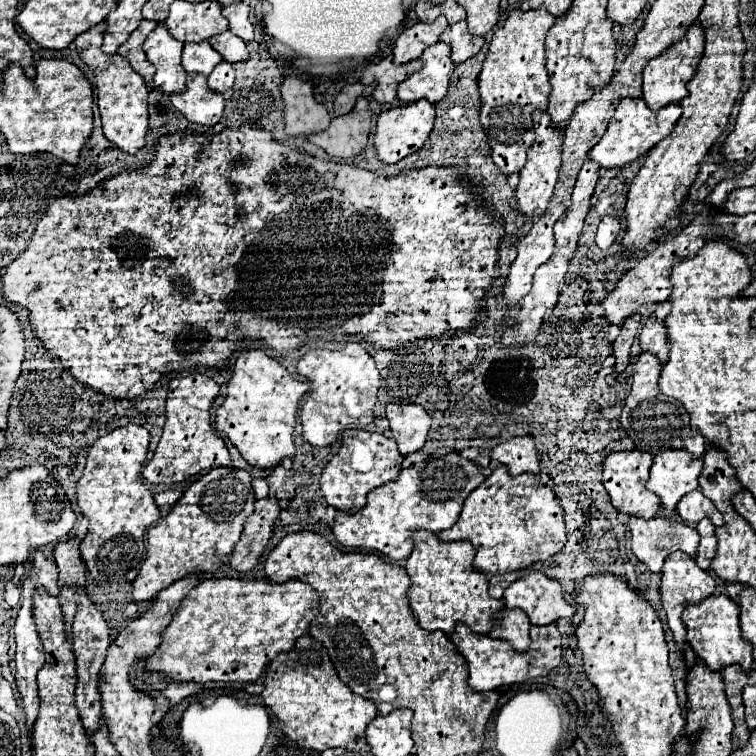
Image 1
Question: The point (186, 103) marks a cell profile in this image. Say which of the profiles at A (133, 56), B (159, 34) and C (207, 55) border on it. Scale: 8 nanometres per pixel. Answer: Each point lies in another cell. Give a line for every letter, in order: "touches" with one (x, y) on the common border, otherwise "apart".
A: apart
B: touches (184, 86)
C: touches (198, 73)

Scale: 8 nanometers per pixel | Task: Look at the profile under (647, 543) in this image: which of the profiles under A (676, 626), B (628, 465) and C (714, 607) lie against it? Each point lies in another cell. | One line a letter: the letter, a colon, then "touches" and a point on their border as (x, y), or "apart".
A: touches (672, 553)
B: touches (644, 517)
C: apart

